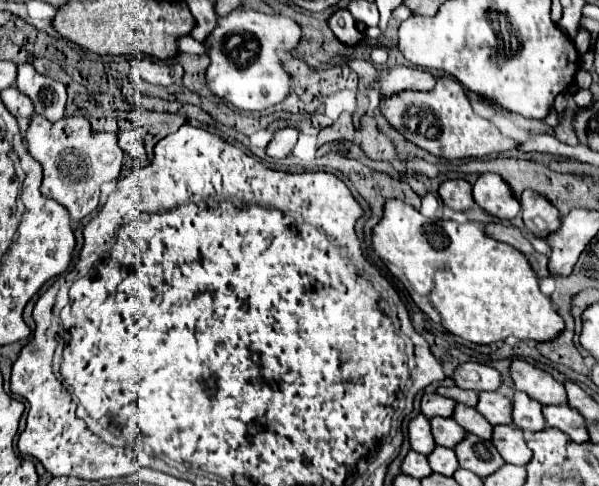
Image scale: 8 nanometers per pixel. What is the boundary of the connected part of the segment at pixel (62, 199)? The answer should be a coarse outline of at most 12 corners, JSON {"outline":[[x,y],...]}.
{"outline":[[33,115],[25,141],[41,193],[73,221],[119,179],[117,135],[85,117]]}

